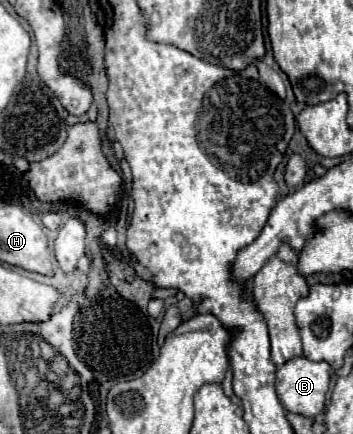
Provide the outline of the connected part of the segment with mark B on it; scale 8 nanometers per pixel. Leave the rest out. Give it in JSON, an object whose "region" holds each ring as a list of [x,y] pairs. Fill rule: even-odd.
{"region":[[[293,358],[277,370],[277,396],[287,412],[315,418],[325,410],[330,378],[331,368],[327,362]]]}

